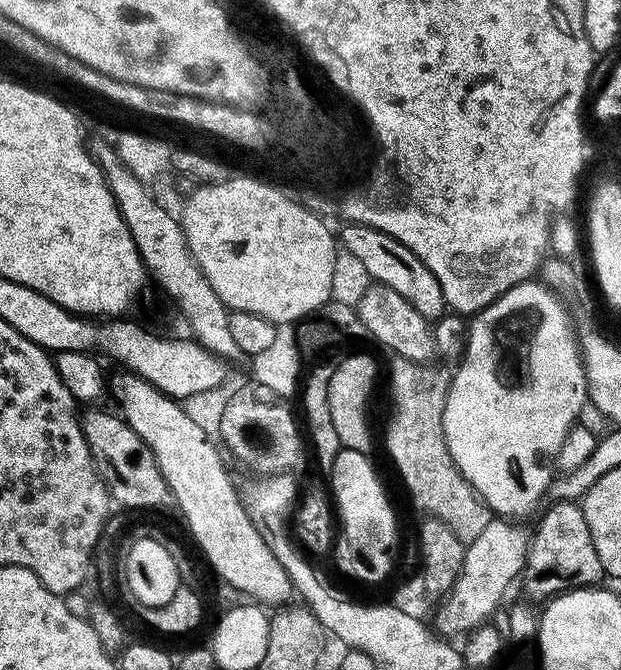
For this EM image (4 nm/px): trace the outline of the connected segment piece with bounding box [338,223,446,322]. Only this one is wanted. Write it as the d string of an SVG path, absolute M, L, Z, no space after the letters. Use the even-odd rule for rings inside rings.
M353 223L341 227L338 240L343 251L349 252L362 262L368 278L377 284L392 287L427 321L435 322L445 314L446 305L438 278L402 242L398 242L390 234L378 231L377 228L369 228L367 224Z

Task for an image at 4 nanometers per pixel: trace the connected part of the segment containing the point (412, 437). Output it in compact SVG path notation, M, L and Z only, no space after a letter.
M401 358L393 361L390 397L396 401L396 408L393 410L396 417L394 420L386 420L388 433L384 436L385 442L388 443L388 452L392 455L391 463L400 471L403 487L408 488L407 495L412 504L416 503L429 517L446 522L446 526L450 526L450 530L454 530L454 534L458 534L460 540L467 542L478 538L478 534L482 534L490 518L490 509L469 486L466 477L457 470L456 463L450 458L450 450L446 446L442 430L442 414L448 397L449 381L438 369L432 368L434 366L429 366L427 363L416 363Z

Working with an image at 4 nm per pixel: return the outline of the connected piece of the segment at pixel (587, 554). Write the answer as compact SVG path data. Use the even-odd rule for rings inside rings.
M556 502L551 505L553 508L545 514L537 526L536 532L531 533L528 545L528 555L522 573L522 584L524 588L539 602L547 602L554 596L567 592L569 588L586 588L601 583L604 571L602 562L598 562L598 554L594 551L594 542L590 539L590 530L586 526L584 509L576 502Z

